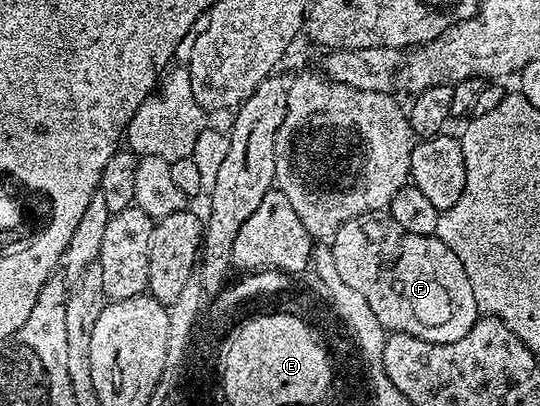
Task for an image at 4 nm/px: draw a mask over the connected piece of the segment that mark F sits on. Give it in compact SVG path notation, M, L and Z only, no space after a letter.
M369 212L344 222L344 226L340 226L340 230L334 232L330 249L332 258L336 258L336 270L340 273L340 278L344 278L344 282L348 282L348 286L352 286L352 290L358 291L368 301L368 307L376 314L376 318L380 318L387 333L403 332L409 336L420 338L424 342L436 342L437 344L460 342L460 338L464 338L468 334L468 330L472 330L472 326L478 321L480 313L476 306L476 297L472 294L472 285L468 282L468 274L464 274L464 266L460 266L460 258L456 258L456 254L452 254L452 250L448 250L448 246L444 246L444 242L440 242L437 235L408 234L408 230L404 230L404 226L400 226L400 222L393 220L389 214Z

